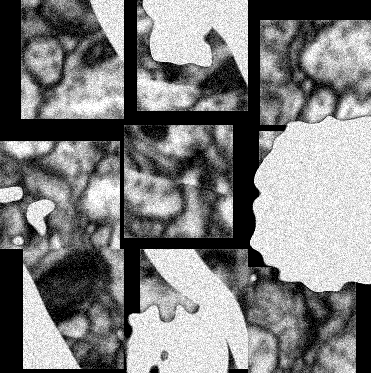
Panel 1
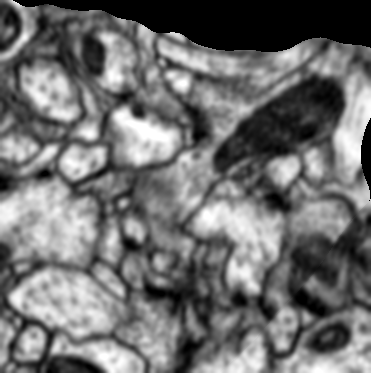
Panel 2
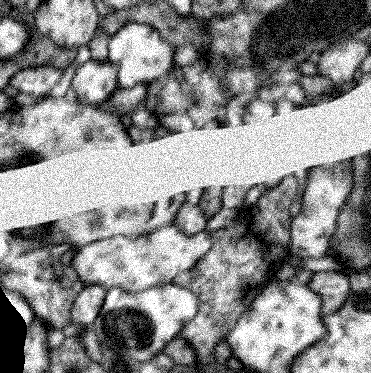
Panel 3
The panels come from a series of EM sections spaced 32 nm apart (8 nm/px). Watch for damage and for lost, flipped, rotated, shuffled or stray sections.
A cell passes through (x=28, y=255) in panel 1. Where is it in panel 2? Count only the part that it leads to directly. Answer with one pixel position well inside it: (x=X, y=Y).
(x=265, y=69)

